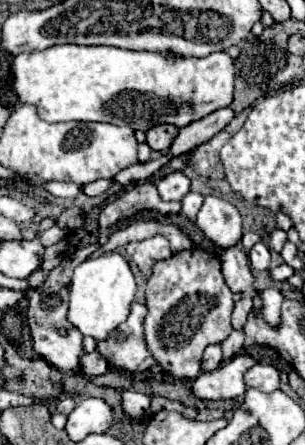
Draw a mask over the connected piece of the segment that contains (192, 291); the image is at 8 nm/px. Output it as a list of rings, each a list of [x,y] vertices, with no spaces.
[[[202,248],[176,252],[170,256],[170,260],[160,260],[158,264],[154,264],[152,276],[148,278],[148,286],[146,286],[146,306],[148,306],[148,316],[144,320],[146,344],[154,354],[156,362],[162,364],[166,372],[182,380],[194,380],[202,372],[200,362],[206,346],[224,342],[232,332],[230,318],[234,310],[234,300],[230,288],[224,282],[220,258]]]

